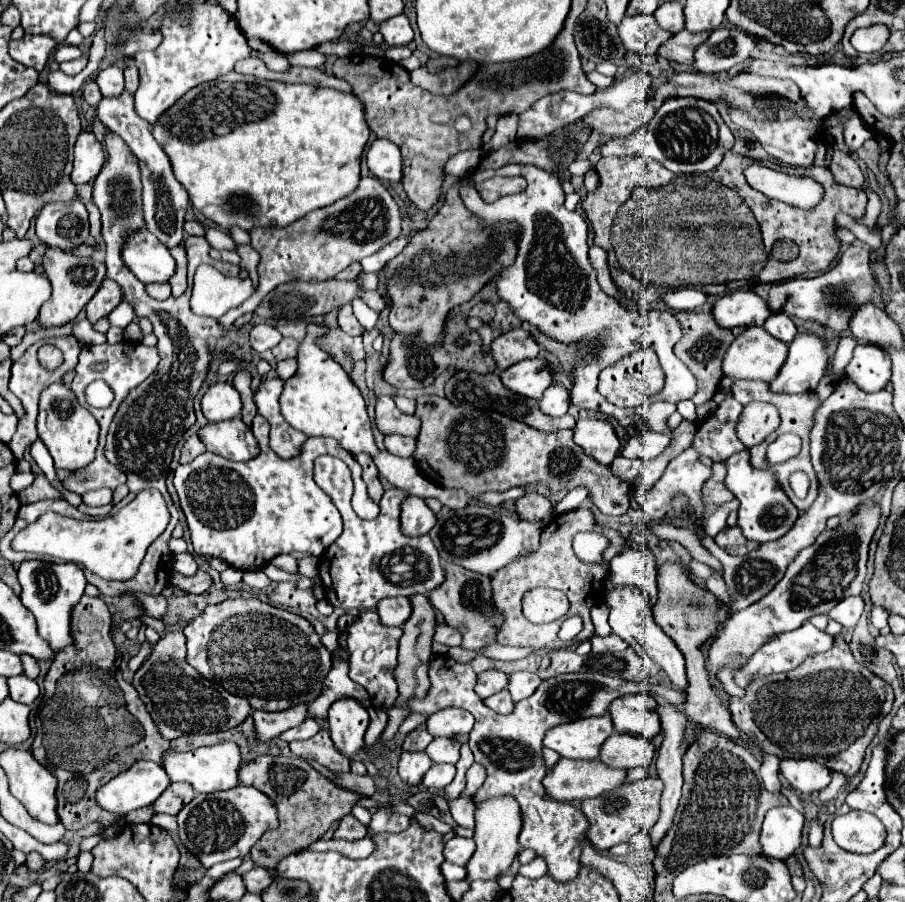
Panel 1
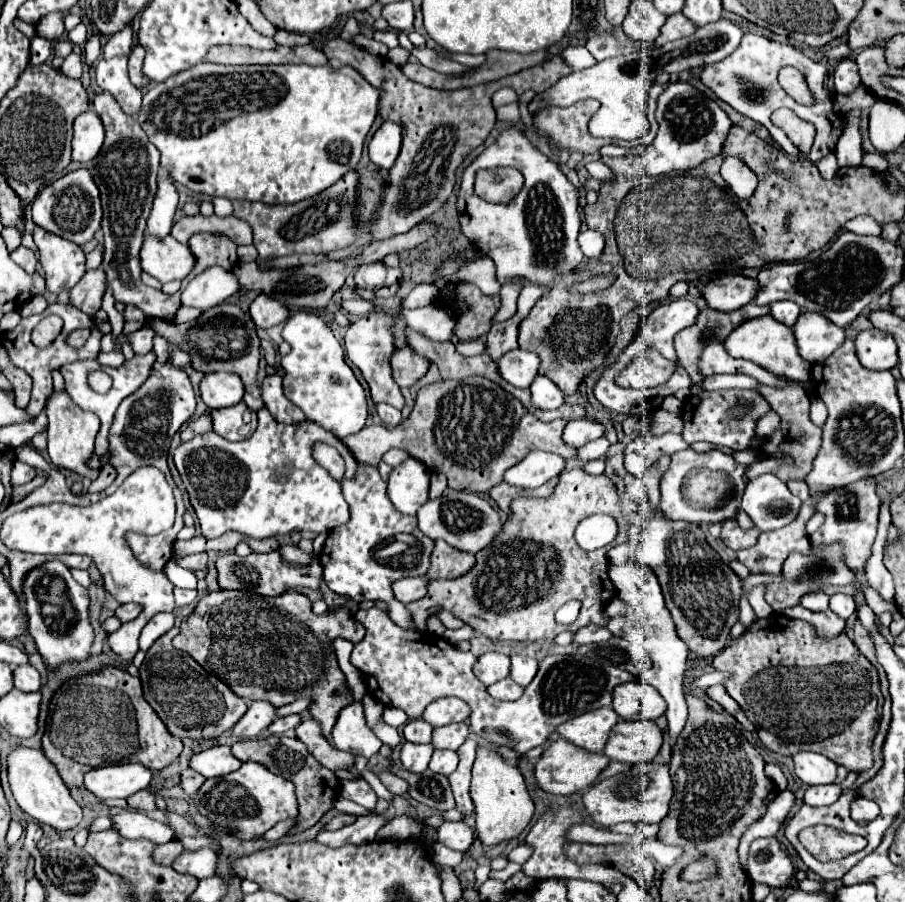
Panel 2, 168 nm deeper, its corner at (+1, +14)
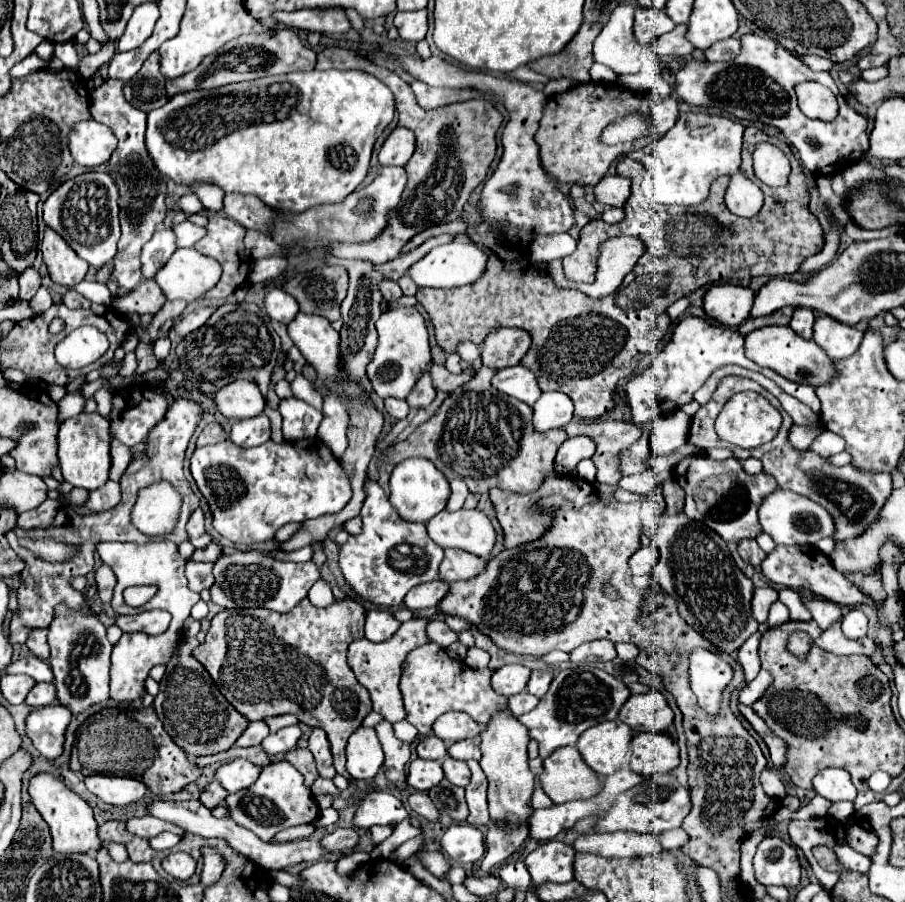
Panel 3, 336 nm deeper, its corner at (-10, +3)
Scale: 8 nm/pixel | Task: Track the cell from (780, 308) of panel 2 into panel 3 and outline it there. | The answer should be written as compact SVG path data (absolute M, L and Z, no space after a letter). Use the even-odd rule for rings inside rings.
M797 307L793 311L793 317L791 317L791 327L803 339L811 339L811 335L813 335L813 321L815 321L813 311L809 311L805 307Z

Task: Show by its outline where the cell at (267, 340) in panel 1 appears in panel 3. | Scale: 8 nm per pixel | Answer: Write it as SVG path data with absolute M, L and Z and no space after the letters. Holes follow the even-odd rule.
M275 287L265 295L265 311L269 319L289 325L289 321L293 321L293 317L299 313L299 305L289 293Z

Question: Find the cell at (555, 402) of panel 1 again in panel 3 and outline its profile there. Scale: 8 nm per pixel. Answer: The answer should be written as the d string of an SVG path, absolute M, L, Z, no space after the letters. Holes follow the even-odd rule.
M559 391L543 393L533 405L533 425L537 431L563 427L573 419L573 401Z

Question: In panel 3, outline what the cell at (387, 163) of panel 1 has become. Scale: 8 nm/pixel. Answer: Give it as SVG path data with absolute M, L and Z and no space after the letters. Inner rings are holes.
M397 127L385 139L385 143L379 151L379 163L403 167L411 159L413 151L415 151L415 135L405 127Z

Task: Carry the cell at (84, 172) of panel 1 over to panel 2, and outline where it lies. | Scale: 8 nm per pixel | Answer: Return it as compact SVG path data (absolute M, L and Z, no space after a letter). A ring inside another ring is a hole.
M92 108L76 116L72 136L72 160L78 160L82 164L90 162L100 152L102 142L104 142L104 126L100 116Z

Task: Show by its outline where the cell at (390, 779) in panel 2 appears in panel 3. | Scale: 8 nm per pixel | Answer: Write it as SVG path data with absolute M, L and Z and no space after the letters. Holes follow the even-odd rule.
M415 791L409 795L407 803L411 805L411 811L429 819L429 821L437 821L439 819L439 811L435 809L433 801L427 797L427 793L421 793L421 791Z

